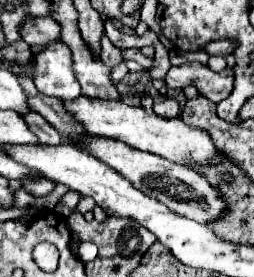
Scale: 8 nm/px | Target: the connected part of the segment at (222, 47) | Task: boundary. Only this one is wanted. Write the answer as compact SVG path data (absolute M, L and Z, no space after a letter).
M216 40L216 42L206 44L206 52L210 56L228 56L234 52L234 48L236 48L236 42L232 40Z

